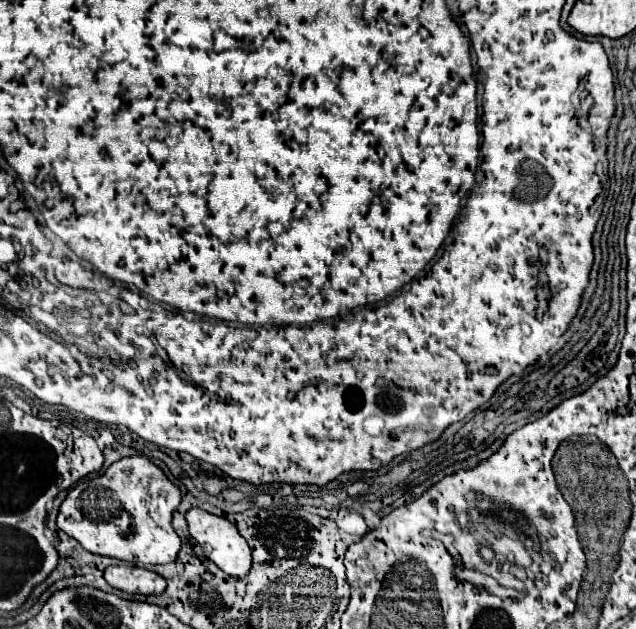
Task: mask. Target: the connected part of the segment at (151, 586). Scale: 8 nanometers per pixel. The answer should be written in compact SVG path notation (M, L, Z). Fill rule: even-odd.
M115 565L105 569L105 579L111 587L131 595L161 595L165 591L165 579L155 571L143 567Z

